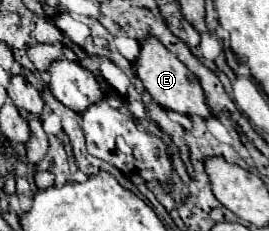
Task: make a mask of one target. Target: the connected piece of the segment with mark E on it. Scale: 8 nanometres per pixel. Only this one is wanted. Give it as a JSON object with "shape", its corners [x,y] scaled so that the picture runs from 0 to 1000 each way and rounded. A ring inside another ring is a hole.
{"shape":[[[554,152],[524,177],[524,221],[502,255],[502,299],[509,299],[509,333],[524,342],[539,394],[561,411],[569,437],[606,455],[613,472],[636,472],[636,481],[658,481],[703,506],[710,498],[740,498],[755,515],[784,506],[784,481],[762,446],[762,411],[755,411],[755,385],[732,333],[636,221],[621,221],[576,160]]]}

